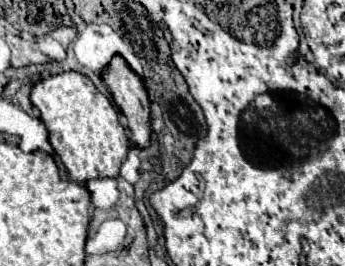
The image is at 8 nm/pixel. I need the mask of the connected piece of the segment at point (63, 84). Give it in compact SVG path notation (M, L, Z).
M61 72L37 82L31 90L31 102L49 130L49 142L61 156L73 182L85 184L91 178L117 178L127 156L129 140L119 122L119 114L95 84L79 72Z

